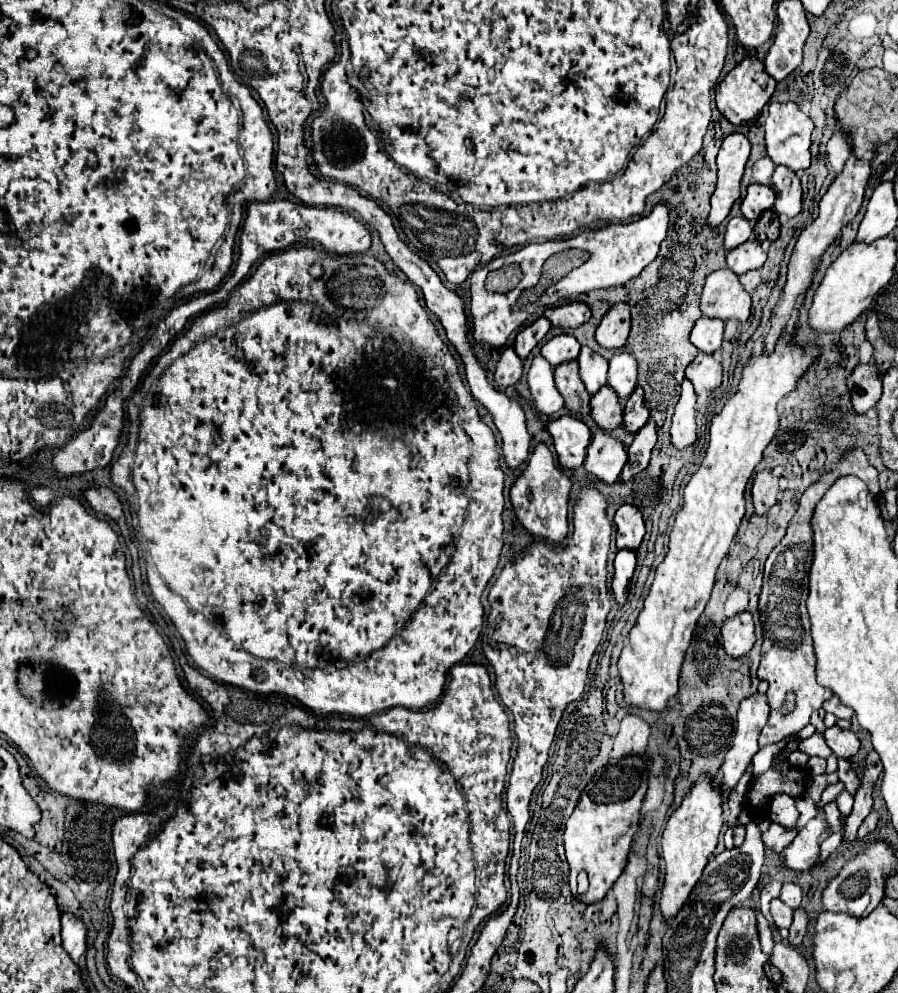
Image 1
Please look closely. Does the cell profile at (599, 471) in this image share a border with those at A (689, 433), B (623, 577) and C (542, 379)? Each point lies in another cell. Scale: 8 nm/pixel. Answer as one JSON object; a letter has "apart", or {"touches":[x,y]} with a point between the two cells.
{"A":"apart","B":"apart","C":"apart"}

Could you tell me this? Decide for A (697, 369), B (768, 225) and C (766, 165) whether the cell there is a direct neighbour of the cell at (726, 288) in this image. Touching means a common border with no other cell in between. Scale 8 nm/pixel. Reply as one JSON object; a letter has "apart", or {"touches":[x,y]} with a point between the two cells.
{"A":"apart","B":"apart","C":"apart"}

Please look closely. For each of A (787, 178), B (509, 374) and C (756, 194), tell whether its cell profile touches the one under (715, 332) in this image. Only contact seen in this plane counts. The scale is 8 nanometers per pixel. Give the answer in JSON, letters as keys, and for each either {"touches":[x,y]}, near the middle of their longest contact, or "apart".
{"A":"apart","B":"apart","C":"apart"}

